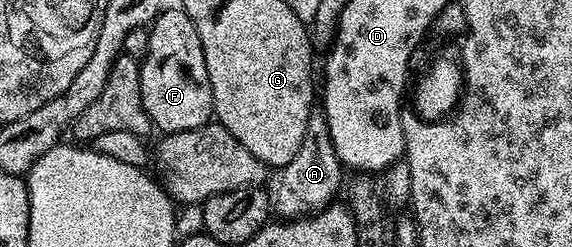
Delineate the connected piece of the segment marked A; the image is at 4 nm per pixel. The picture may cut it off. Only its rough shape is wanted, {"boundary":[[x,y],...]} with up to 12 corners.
{"boundary":[[322,110],[279,172],[280,220],[322,211],[344,186]]}

